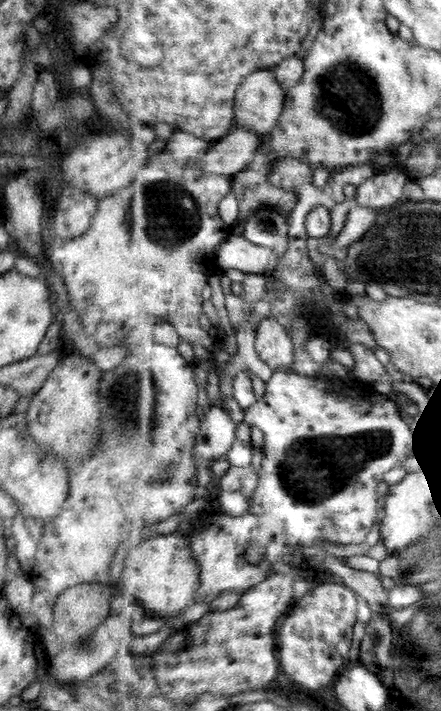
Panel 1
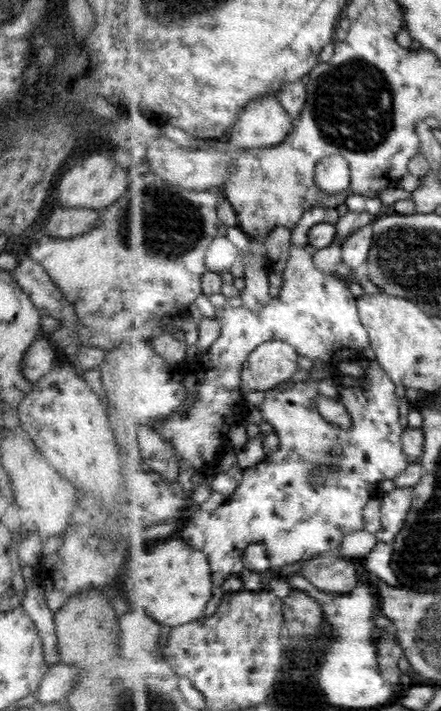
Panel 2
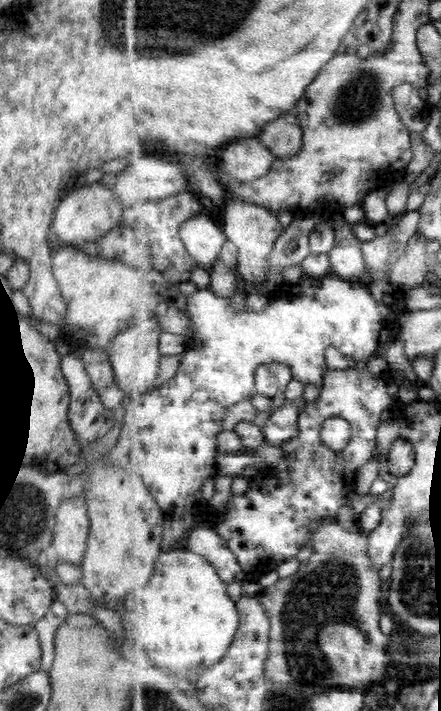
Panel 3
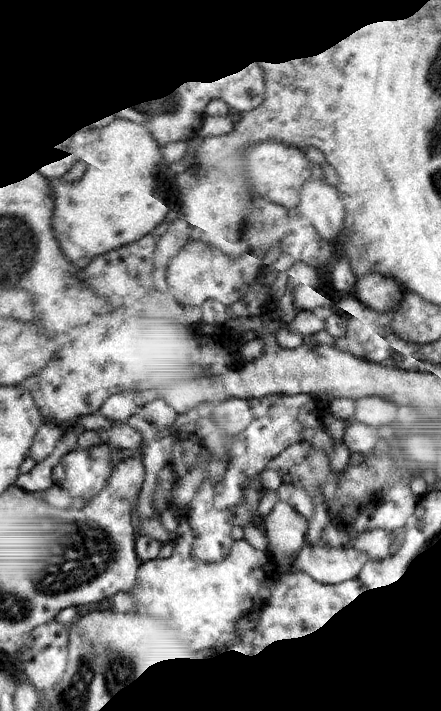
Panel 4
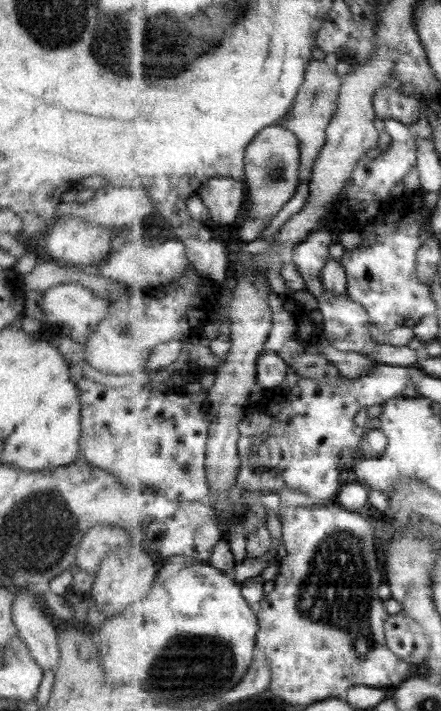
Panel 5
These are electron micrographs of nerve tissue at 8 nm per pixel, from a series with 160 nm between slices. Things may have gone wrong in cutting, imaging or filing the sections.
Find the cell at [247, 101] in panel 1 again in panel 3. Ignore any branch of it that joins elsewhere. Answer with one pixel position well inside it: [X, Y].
[252, 159]

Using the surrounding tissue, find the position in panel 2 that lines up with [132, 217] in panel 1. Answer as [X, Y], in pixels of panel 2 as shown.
[127, 217]

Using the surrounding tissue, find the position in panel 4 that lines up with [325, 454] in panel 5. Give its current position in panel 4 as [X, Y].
[180, 496]

